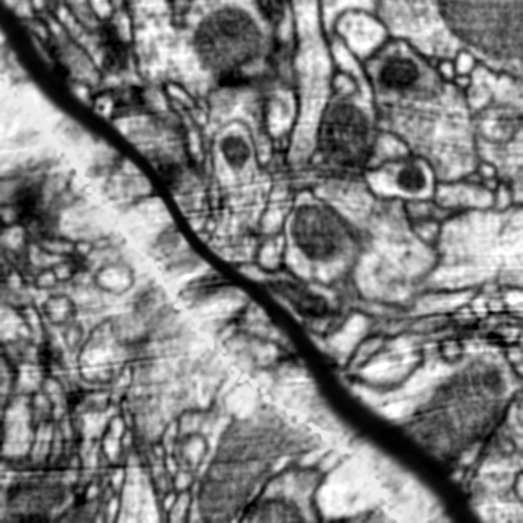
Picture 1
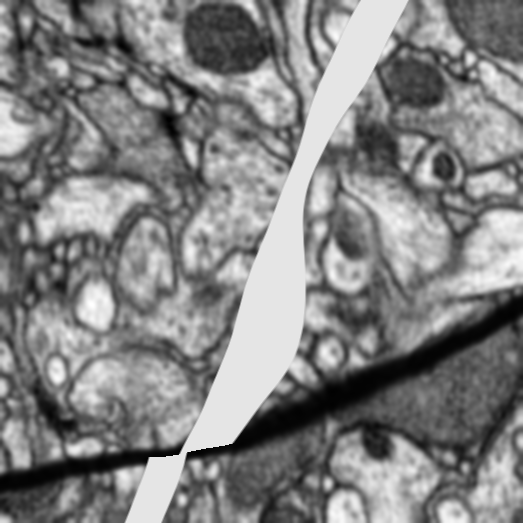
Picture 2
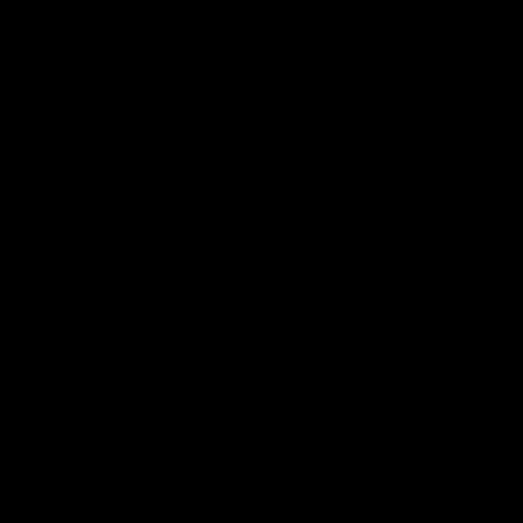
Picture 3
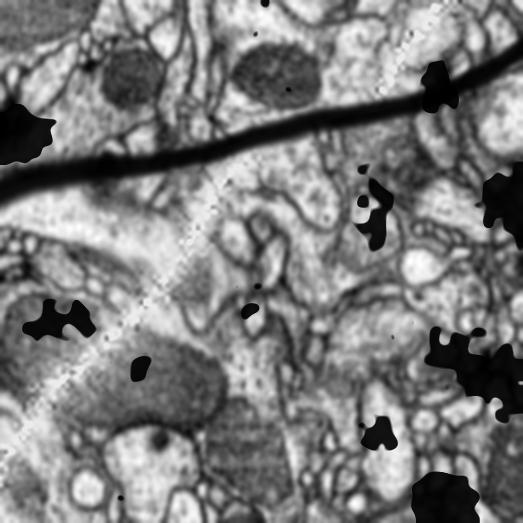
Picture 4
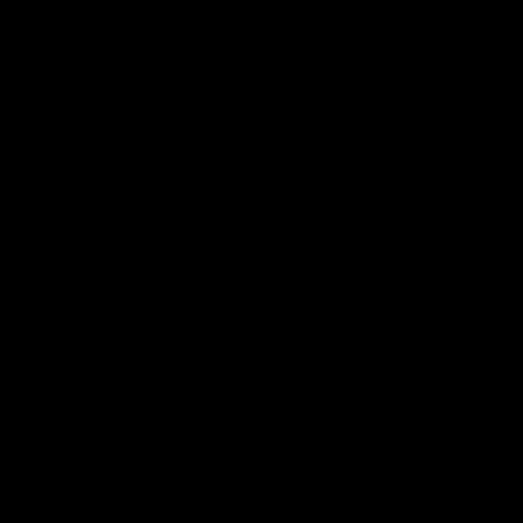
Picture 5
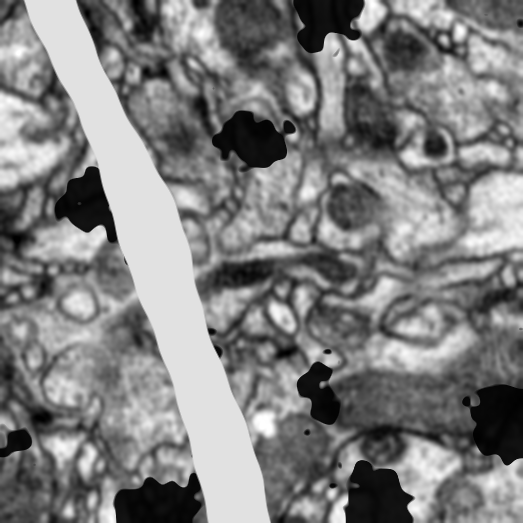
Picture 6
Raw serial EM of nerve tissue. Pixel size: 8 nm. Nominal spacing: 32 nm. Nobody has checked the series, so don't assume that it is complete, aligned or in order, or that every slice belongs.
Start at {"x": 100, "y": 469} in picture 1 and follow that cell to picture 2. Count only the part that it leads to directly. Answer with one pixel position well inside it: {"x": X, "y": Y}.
{"x": 87, "y": 450}

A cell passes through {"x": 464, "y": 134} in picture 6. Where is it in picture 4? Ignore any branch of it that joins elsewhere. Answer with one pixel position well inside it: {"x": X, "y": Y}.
{"x": 125, "y": 91}

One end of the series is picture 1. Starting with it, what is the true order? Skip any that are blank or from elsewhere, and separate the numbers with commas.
1, 6, 2, 4

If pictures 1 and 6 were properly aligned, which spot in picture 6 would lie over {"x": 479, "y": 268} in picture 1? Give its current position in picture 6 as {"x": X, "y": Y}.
{"x": 508, "y": 233}

